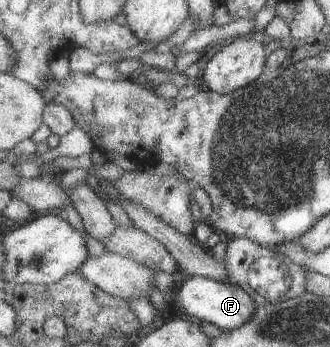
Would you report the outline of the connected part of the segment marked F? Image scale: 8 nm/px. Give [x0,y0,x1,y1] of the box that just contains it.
[171,275,259,331]

